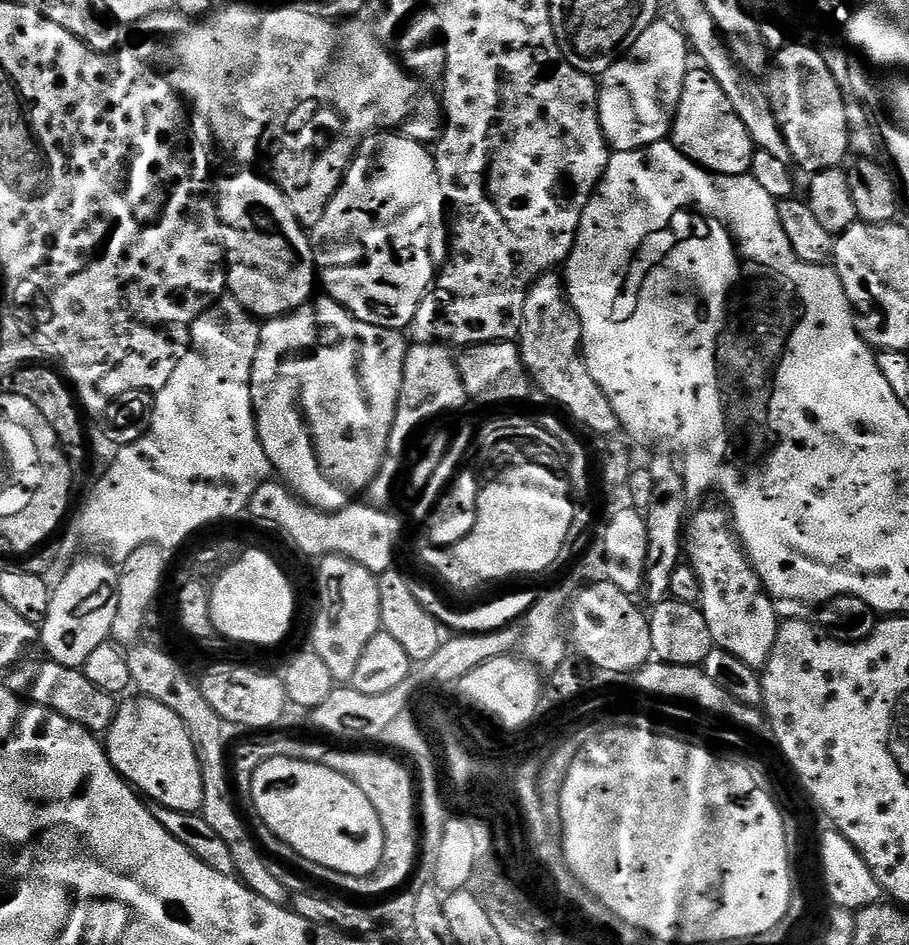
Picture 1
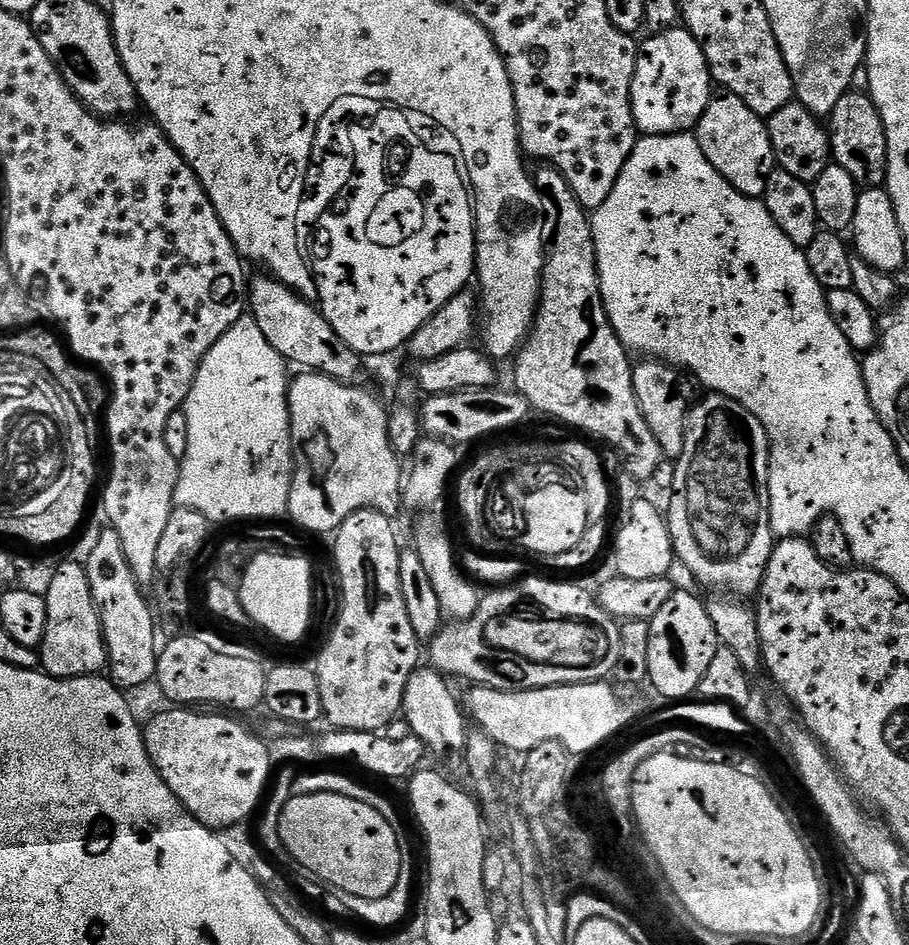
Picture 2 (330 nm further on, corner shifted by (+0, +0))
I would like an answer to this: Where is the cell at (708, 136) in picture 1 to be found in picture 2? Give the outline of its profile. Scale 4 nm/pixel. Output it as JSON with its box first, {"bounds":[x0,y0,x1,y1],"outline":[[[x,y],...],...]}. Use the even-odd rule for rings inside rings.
{"bounds":[694,91,777,197],"outline":[[[721,91],[713,95],[706,106],[700,121],[696,123],[694,135],[698,146],[702,146],[702,154],[744,196],[763,197],[766,182],[773,168],[777,167],[776,156],[772,153],[772,143],[768,133],[768,125],[742,98]]]}

